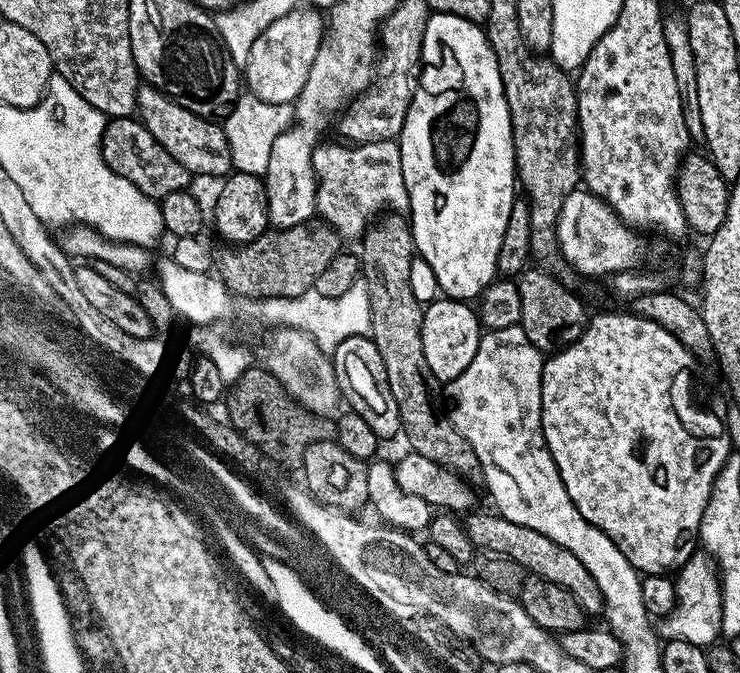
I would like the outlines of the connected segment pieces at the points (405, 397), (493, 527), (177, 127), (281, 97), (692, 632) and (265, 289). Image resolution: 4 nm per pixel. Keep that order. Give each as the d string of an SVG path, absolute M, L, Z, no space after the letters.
M400 214L381 215L364 233L362 243L358 255L362 278L368 283L372 315L370 335L386 365L390 394L394 394L394 402L398 402L403 439L408 439L407 447L422 454L422 458L430 458L430 462L454 470L469 482L475 481L475 476L477 479L481 475L478 454L474 454L474 446L458 434L442 411L442 384L430 374L426 354L422 351L424 308L410 288L410 266L417 250L409 221Z
M469 515L467 517L469 520L463 521L464 530L476 550L514 558L514 562L518 562L518 566L522 566L525 573L541 576L554 582L554 586L562 586L562 590L570 590L570 594L578 598L578 604L582 606L584 613L603 613L604 599L602 590L598 590L598 582L594 582L590 570L586 570L586 566L582 566L581 560L575 554L570 554L566 546L558 546L558 542L546 538L546 534L538 534L538 530L530 530L530 526L518 526L518 522L510 522L505 516L491 515Z
M141 83L136 89L136 112L146 130L150 130L150 134L154 134L154 138L158 138L158 142L162 142L162 146L166 146L171 156L182 162L188 172L197 177L223 177L233 167L226 134L215 119L199 116L178 106L178 102L171 100L164 92L159 92L145 83Z
M305 6L290 10L278 22L270 22L242 65L242 80L247 91L268 103L293 103L300 97L306 78L310 78L310 66L318 58L318 50L326 37L326 16L319 8Z
M693 554L675 573L676 605L659 621L658 636L661 641L681 640L707 649L721 639L722 633L722 583L718 569L704 554Z
M305 222L289 228L267 230L253 241L235 246L224 246L214 256L215 275L232 293L233 297L245 296L251 302L269 300L270 298L298 298L302 294L313 291L318 274L330 266L330 262L342 251L342 237L329 224L323 222Z

